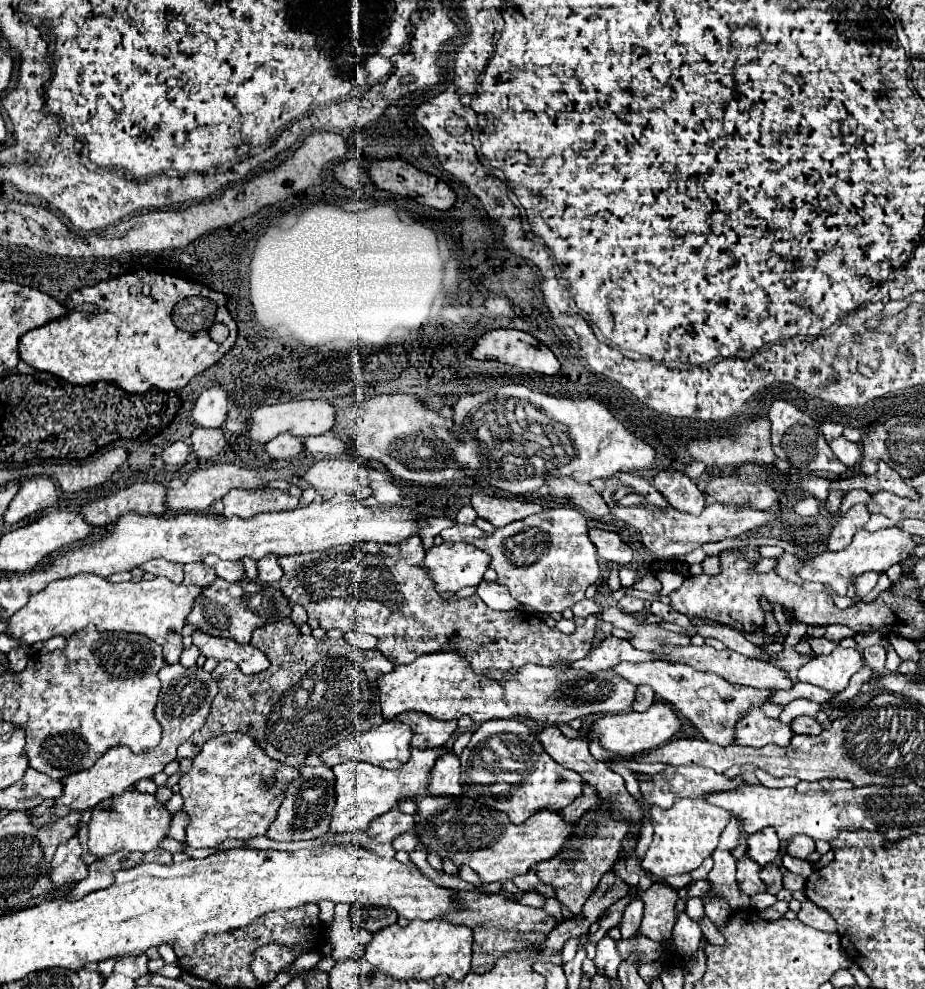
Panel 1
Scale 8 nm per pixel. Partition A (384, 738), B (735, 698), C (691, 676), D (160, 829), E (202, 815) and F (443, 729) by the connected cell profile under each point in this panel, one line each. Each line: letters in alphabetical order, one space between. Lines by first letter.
A
B C
D
E
F

